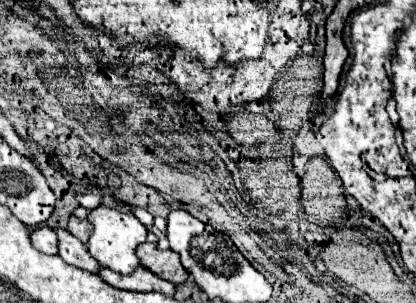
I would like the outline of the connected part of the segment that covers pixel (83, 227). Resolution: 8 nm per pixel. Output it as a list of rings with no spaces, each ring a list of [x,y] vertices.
[[[70,218],[70,222],[68,222],[68,232],[70,232],[72,236],[76,236],[82,244],[86,244],[88,238],[90,238],[90,234],[92,234],[92,226],[90,226],[86,220]]]

